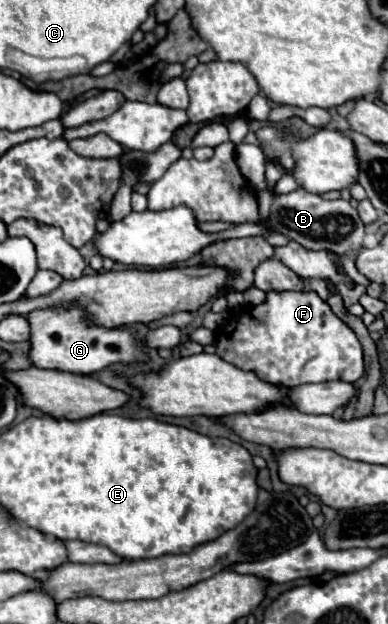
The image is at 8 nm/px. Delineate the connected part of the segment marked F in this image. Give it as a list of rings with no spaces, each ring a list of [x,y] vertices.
[[[268,293],[266,301],[258,307],[244,307],[240,313],[234,311],[218,331],[216,331],[216,355],[224,361],[240,367],[256,371],[264,381],[280,383],[286,387],[298,387],[304,383],[324,383],[324,381],[348,381],[354,383],[364,375],[362,347],[356,339],[354,331],[346,327],[316,293]]]

